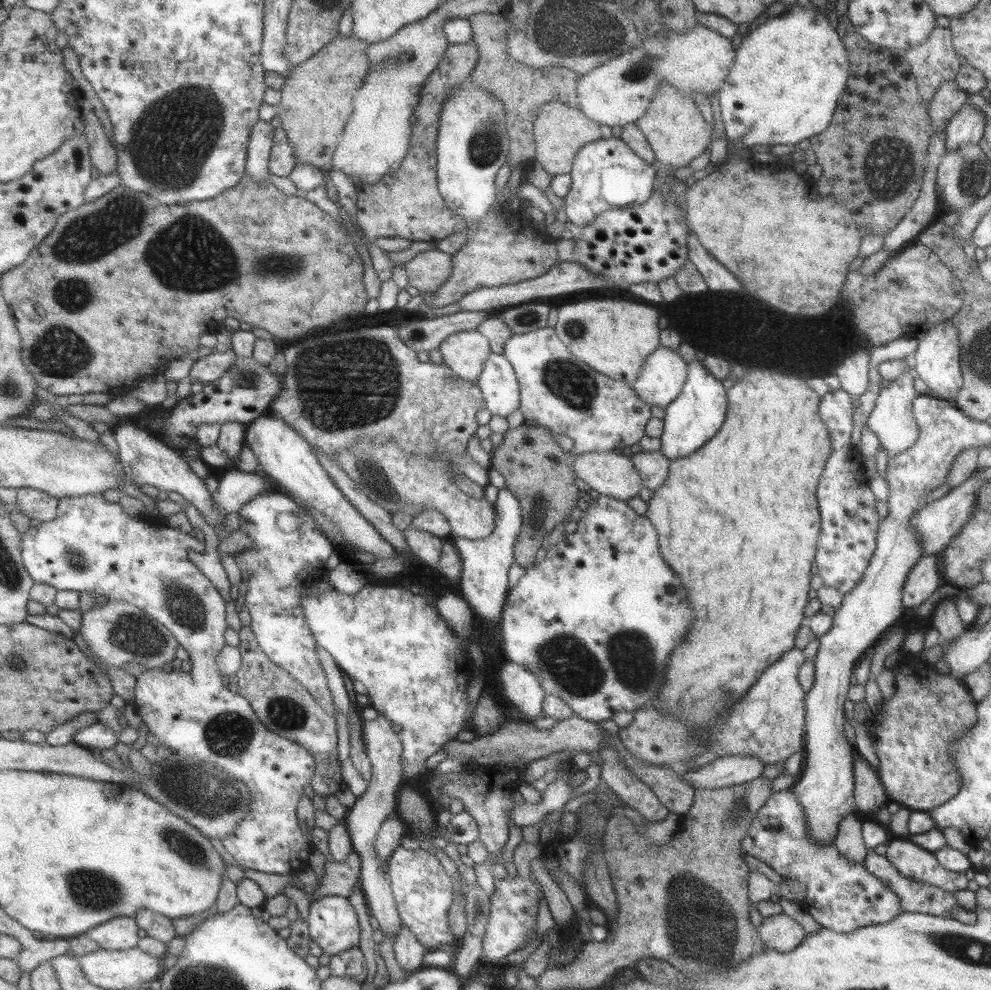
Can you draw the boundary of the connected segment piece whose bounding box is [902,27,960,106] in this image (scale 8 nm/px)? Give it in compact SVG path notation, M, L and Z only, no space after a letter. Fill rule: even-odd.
M934 28L925 42L908 48L902 55L909 63L925 106L939 83L954 80L960 67L948 28Z

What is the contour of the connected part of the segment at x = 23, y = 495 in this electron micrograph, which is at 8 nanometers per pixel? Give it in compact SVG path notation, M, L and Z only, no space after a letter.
M21 488L18 490L17 500L19 500L19 511L33 520L49 522L49 520L57 518L59 498L54 495L46 494L41 490Z

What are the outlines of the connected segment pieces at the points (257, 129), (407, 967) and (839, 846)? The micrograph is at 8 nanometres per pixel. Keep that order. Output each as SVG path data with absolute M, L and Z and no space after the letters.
M257 121L246 148L245 172L256 180L256 183L268 179L268 156L273 144L273 127L268 122Z
M403 923L396 930L392 941L394 958L403 971L409 973L425 968L421 967L421 963L424 962L423 955L427 949L419 944L415 935Z
M856 811L849 813L839 821L837 836L832 844L846 858L862 864L868 849L863 845L861 825L864 817Z

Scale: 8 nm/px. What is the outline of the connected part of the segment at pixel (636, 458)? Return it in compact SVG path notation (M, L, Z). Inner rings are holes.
M640 451L633 455L628 455L635 470L641 477L642 485L655 491L667 478L670 460L659 451Z

